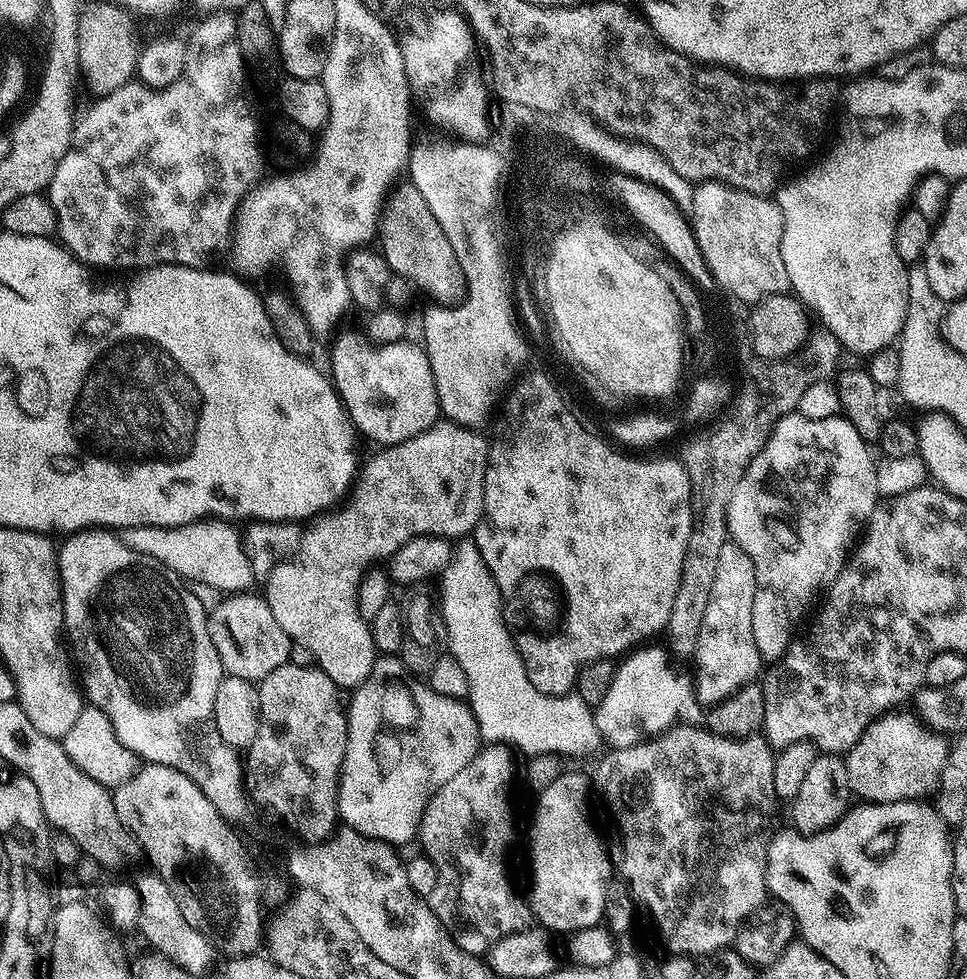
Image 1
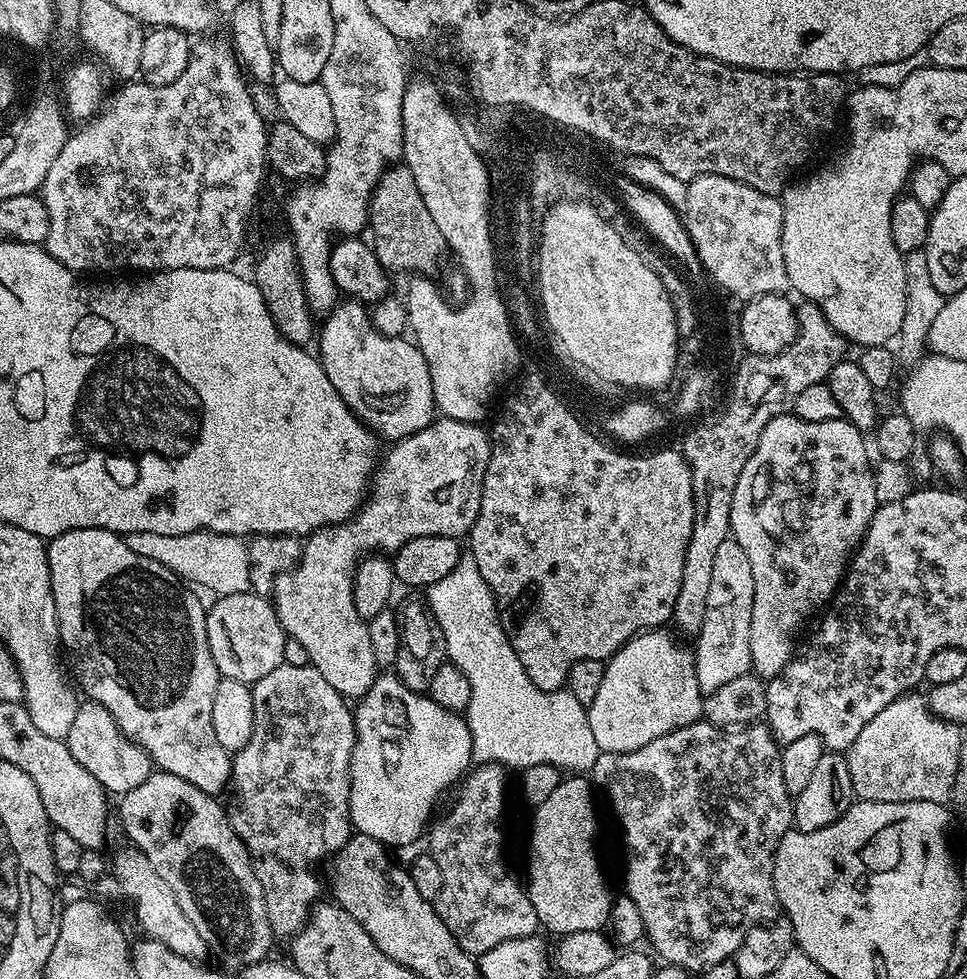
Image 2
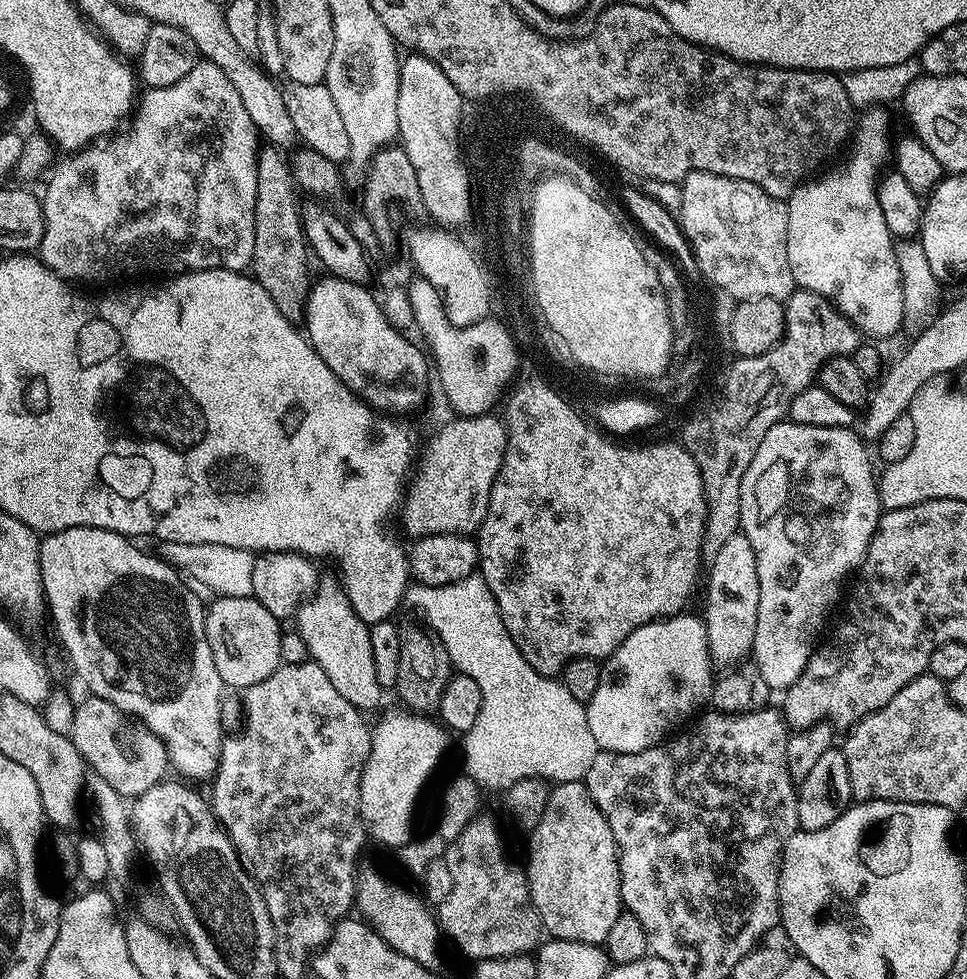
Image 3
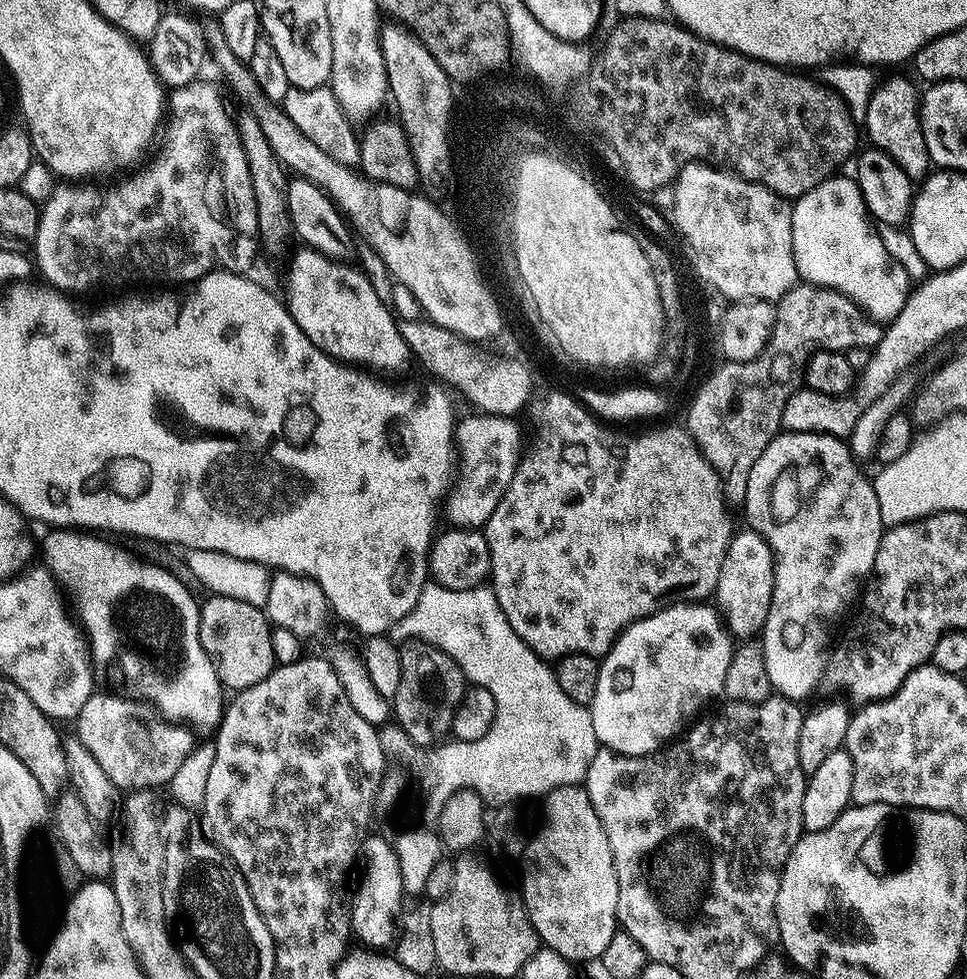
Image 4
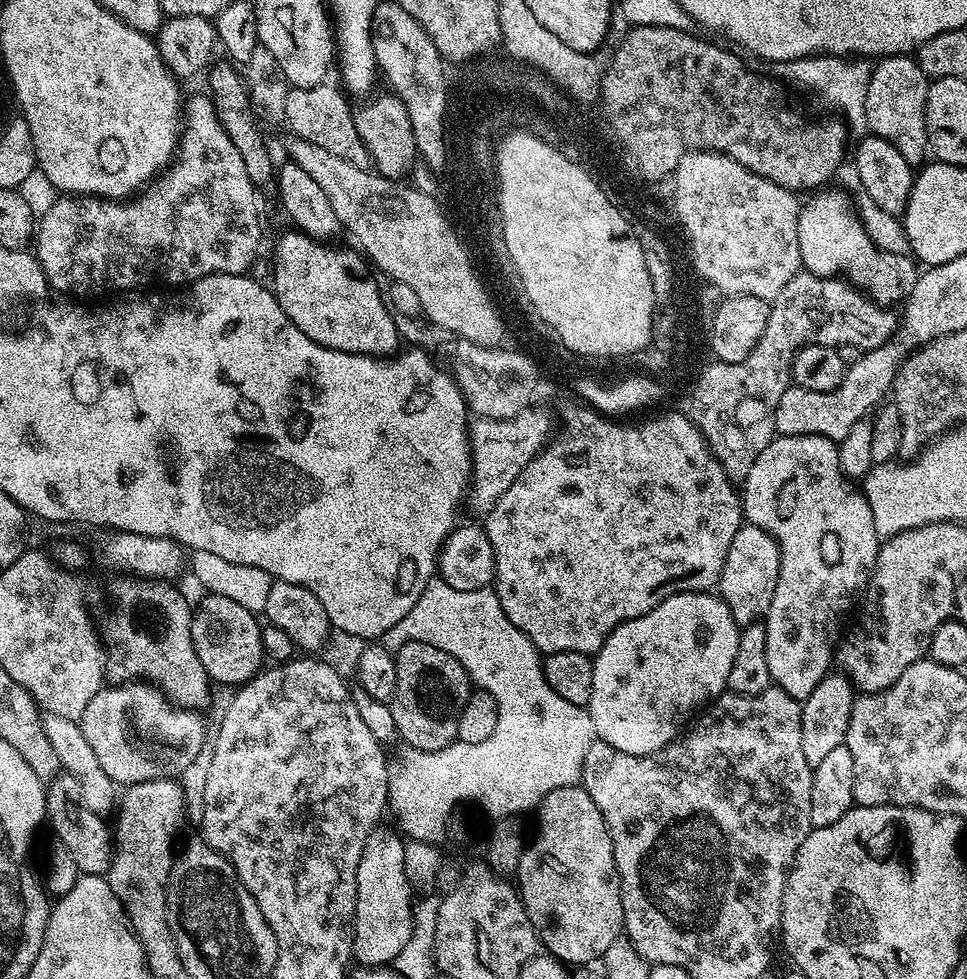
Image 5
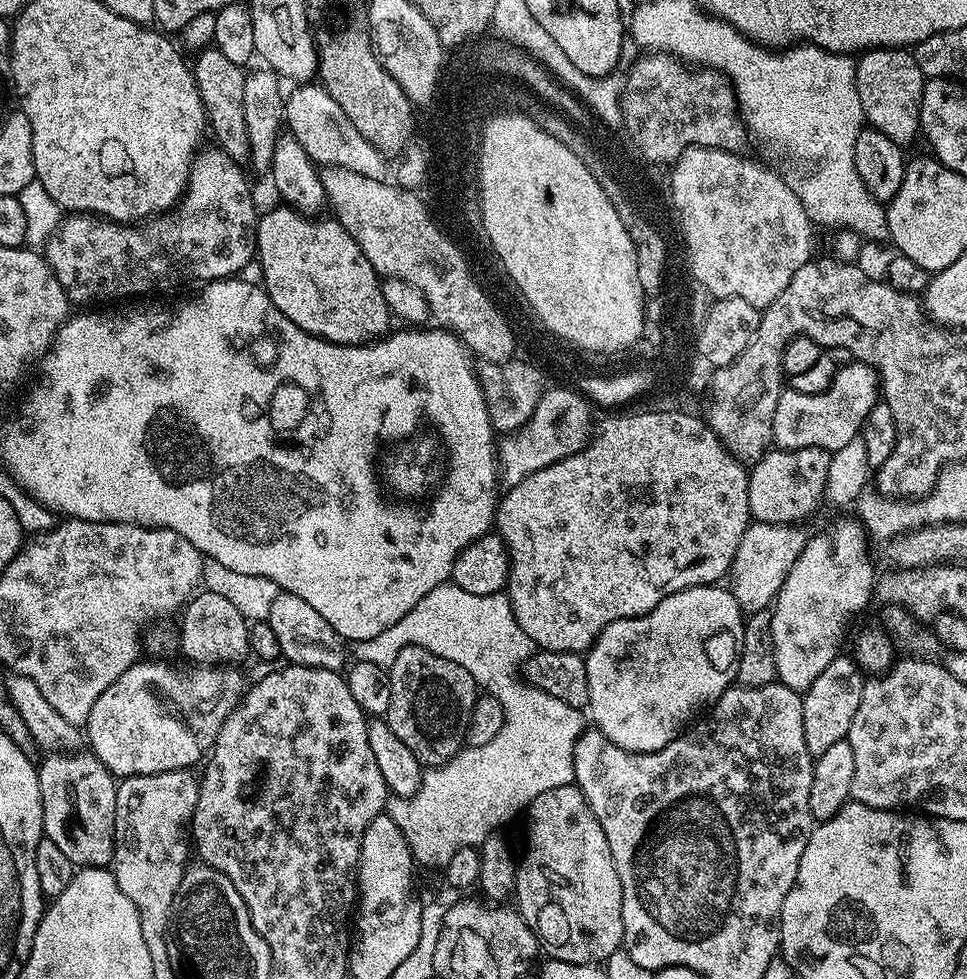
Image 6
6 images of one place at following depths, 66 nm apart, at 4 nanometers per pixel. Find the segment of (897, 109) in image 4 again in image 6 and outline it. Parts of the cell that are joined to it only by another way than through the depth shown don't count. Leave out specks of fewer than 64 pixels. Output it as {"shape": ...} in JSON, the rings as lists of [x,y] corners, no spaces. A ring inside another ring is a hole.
{"shape":[[[870,48],[856,60],[856,85],[858,98],[862,102],[864,119],[873,128],[877,128],[886,138],[901,146],[908,146],[915,136],[921,135],[920,103],[926,78],[918,66],[915,55],[908,48]]]}

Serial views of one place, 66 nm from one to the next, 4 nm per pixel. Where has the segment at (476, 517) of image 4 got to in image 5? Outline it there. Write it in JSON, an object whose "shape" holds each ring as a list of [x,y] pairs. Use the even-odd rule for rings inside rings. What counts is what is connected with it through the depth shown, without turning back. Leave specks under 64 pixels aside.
{"shape":[[[526,410],[512,420],[487,420],[476,418],[470,424],[470,451],[474,465],[474,479],[470,484],[472,508],[487,514],[496,505],[498,498],[510,490],[514,478],[549,443],[548,431],[553,417],[542,410]]]}

